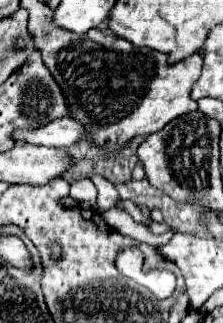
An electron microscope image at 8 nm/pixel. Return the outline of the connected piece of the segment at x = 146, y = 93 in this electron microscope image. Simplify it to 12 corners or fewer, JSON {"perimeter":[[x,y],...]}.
{"perimeter":[[95,28],[35,48],[67,116],[117,152],[197,110],[199,54]]}

